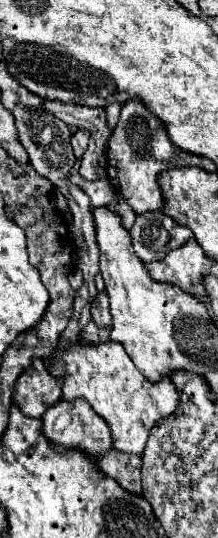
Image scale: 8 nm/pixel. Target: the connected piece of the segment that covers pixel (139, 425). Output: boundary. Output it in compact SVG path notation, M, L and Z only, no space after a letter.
M76 340L68 344L68 348L62 354L54 358L50 356L44 362L50 374L64 378L62 386L64 398L88 400L90 406L108 422L112 430L114 448L128 454L142 454L150 428L158 420L166 418L166 414L174 412L174 408L178 406L178 392L174 384L166 378L158 382L146 378L126 356L126 350L118 342L106 342L94 346Z

